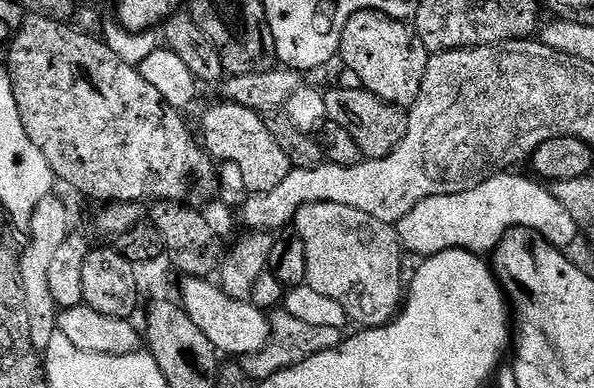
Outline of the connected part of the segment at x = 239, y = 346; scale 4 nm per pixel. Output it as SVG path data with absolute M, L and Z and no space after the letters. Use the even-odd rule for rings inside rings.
M183 277L180 282L182 309L192 316L192 324L212 340L212 344L222 356L245 356L260 352L270 341L270 319L257 310L248 300L235 300L222 291L221 285L204 278Z

